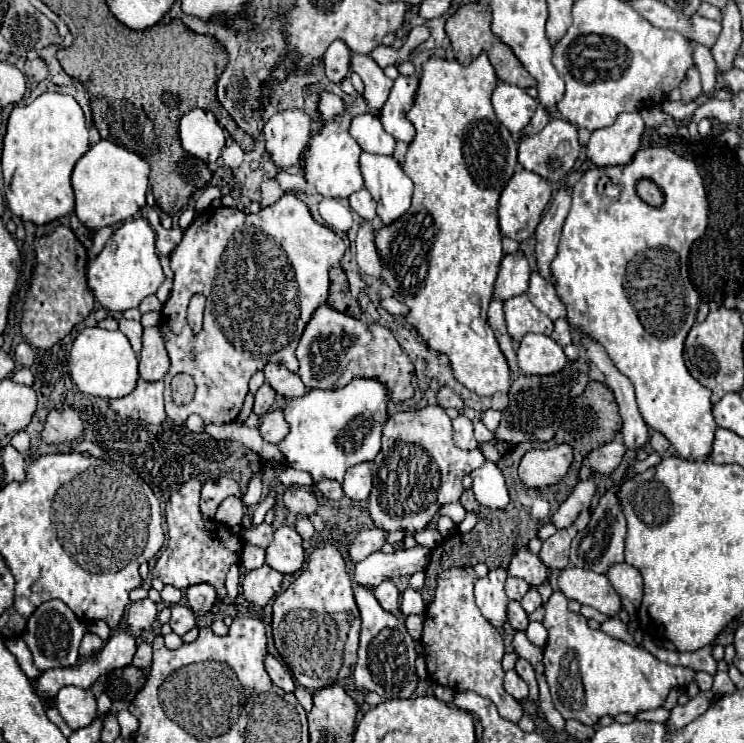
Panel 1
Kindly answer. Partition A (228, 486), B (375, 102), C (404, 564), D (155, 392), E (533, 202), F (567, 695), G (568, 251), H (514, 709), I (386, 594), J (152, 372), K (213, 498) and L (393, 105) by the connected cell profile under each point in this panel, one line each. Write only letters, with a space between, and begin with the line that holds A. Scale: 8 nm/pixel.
A K
B
C
D
E
F
G
H
I
J
L

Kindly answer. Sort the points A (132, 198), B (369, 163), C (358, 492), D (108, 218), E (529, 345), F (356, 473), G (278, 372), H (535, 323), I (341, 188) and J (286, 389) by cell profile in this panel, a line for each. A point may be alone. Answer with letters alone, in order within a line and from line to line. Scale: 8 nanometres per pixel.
A D
B
C F
E
G J
H
I

